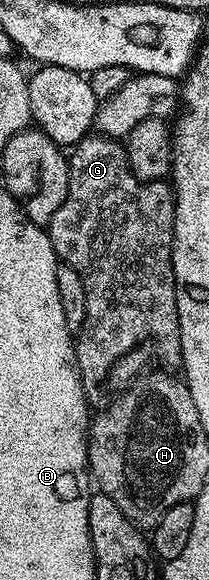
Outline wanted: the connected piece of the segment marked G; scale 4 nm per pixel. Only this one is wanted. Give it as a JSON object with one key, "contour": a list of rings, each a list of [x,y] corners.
{"contour":[[[84,136],[70,149],[67,173],[67,197],[57,214],[53,214],[49,235],[56,256],[81,274],[81,286],[85,286],[87,313],[83,328],[74,337],[75,366],[83,379],[88,401],[95,402],[102,396],[110,397],[111,388],[122,389],[134,372],[142,373],[148,367],[146,364],[150,360],[175,366],[183,363],[176,282],[171,269],[175,194],[167,180],[139,180],[134,176],[127,161],[126,147],[114,136]]]}

